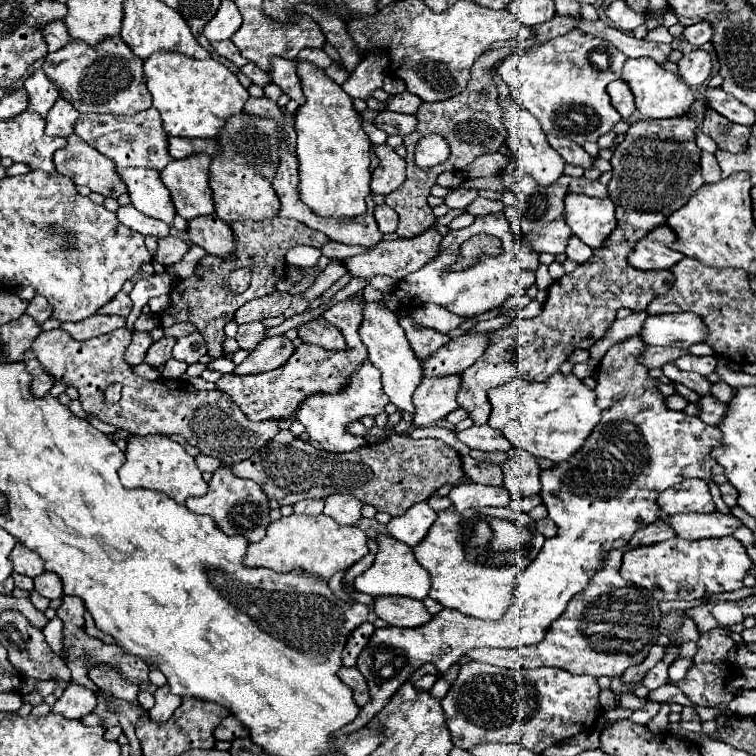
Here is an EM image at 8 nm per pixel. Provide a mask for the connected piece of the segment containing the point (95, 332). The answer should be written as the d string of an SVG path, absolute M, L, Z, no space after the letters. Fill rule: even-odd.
M94 314L82 322L74 322L74 324L66 322L66 324L62 324L62 330L66 330L76 340L88 340L88 338L94 338L100 334L108 334L122 326L126 326L126 318L122 318L122 316Z

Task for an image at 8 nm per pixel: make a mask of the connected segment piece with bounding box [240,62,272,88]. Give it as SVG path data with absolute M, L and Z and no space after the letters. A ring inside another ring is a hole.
M248 62L246 66L242 66L242 68L240 68L240 72L242 72L242 74L246 74L246 76L256 84L256 86L262 86L262 88L264 88L266 84L270 84L270 82L272 82L272 80L270 80L270 76L268 76L264 70L260 70L256 64L252 64L252 62Z

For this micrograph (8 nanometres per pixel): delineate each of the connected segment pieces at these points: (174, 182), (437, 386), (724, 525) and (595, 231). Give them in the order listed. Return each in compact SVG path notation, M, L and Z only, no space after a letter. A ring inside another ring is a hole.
M192 154L190 158L172 160L162 172L162 182L172 196L176 214L186 220L214 212L212 190L208 186L208 154Z
M460 376L422 378L418 390L412 396L416 408L412 416L414 426L432 426L438 420L446 418L452 410L456 410L458 386L460 386Z
M674 514L664 518L674 534L684 540L704 540L704 538L720 538L730 536L742 522L732 514Z
M570 192L570 196L564 198L564 218L572 234L592 250L598 250L616 228L614 202L610 198L592 198Z

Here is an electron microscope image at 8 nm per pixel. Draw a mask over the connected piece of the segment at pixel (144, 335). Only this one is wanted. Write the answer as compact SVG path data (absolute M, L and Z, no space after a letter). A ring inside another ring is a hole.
M134 332L132 334L132 344L128 346L128 350L126 350L126 362L130 364L130 366L138 366L142 360L144 360L144 356L146 356L146 352L148 352L148 346L152 344L154 340L152 340L152 336L148 334L148 332Z

